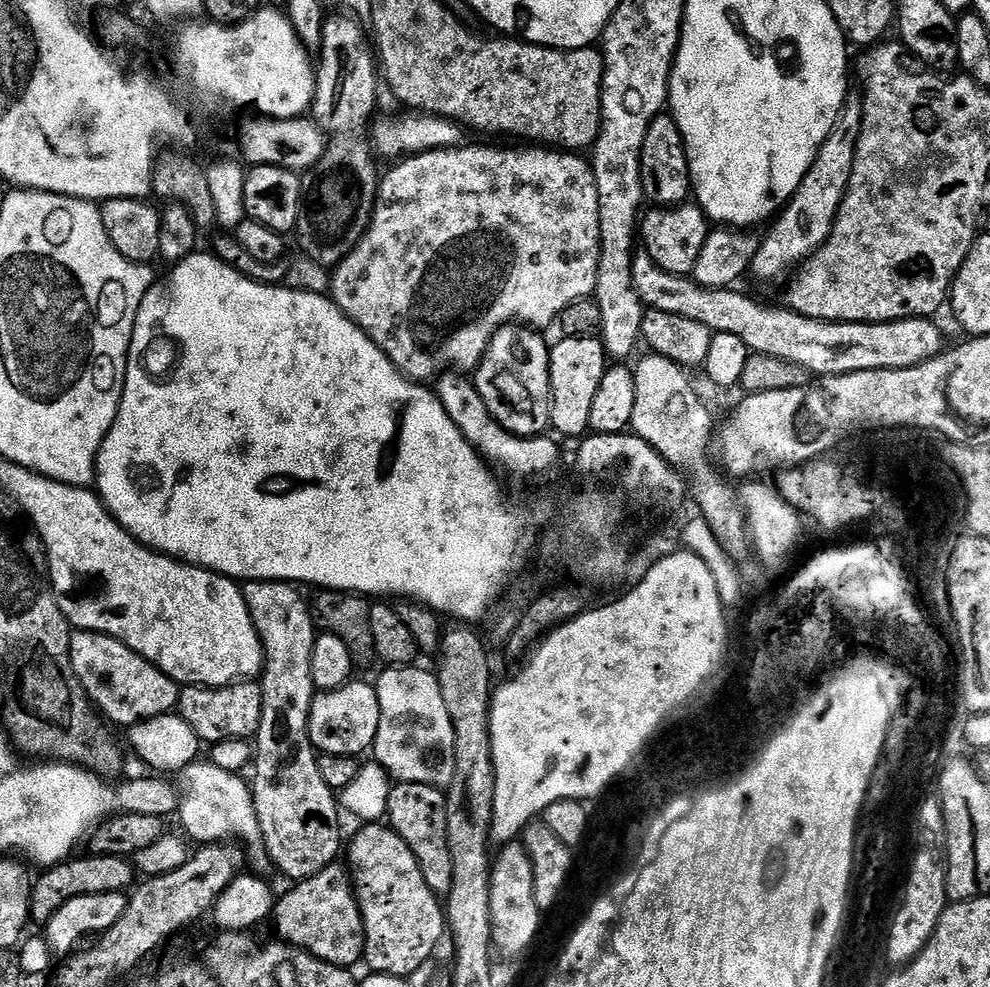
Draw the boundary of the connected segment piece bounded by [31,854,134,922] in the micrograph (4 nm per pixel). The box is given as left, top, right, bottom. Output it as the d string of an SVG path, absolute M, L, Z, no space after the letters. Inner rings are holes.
M84 854L81 860L69 858L62 864L51 865L40 877L36 876L32 884L31 919L47 922L70 898L86 894L106 894L124 892L133 887L132 868L123 855L96 856Z

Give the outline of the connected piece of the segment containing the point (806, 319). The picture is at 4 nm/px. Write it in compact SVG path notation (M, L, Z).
M640 250L632 257L632 285L638 290L640 299L649 309L669 312L672 316L690 318L703 324L712 332L738 334L742 342L746 342L749 353L758 356L773 356L779 360L794 362L806 369L810 374L817 372L817 377L846 375L854 371L874 371L883 368L912 368L925 360L932 359L945 347L940 332L928 318L909 318L891 322L833 322L831 320L815 320L809 316L800 316L791 307L771 308L768 304L759 304L731 287L704 288L692 278L673 276L671 272L662 270L650 258L650 254Z

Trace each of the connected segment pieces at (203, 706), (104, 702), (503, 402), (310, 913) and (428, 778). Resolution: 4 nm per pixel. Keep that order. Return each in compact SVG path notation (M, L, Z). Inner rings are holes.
M233 682L223 688L188 686L180 693L178 715L187 722L201 741L215 746L225 740L255 737L262 718L262 690L256 682Z
M76 630L71 634L73 635L72 641L66 649L66 655L70 661L70 672L80 679L87 699L105 717L108 715L116 724L128 724L127 726L139 724L136 706L124 706L124 700L126 704L132 704L148 696L152 698L152 680L162 680L160 684L166 686L166 682L171 682L173 677L168 676L158 665L151 664L145 656L138 654L134 649L124 650L124 644L118 646L118 640L113 636L108 636L105 632ZM135 652L136 658L134 658Z
M509 322L496 329L492 340L488 343L483 358L480 359L480 367L475 369L474 383L478 394L486 402L490 414L507 432L514 436L535 438L549 431L552 423L552 388L550 382L550 366L548 365L549 341L544 341L539 336L539 331L525 326L520 322Z
M343 863L327 864L318 874L291 885L292 889L275 901L274 919L276 932L281 941L287 942L305 952L312 953L320 960L336 964L340 968L351 969L352 964L361 963L364 956L364 919L360 913L360 903L356 900L356 890L351 871Z
M388 666L383 670L384 672L379 676L378 682L375 683L375 689L377 698L379 700L379 707L381 708L381 718L379 720L379 728L377 730L377 735L374 740L374 744L372 747L372 755L374 754L376 758L376 764L385 768L390 776L399 783L425 783L425 784L433 784L436 787L444 788L448 785L451 785L453 778L456 776L456 730L453 727L452 718L449 715L449 710L446 708L445 696L441 692L440 679L439 677L432 671L432 673L422 670L420 668L416 668L417 666ZM433 755L435 760L440 764L446 764L446 766L440 766L440 770L426 770L424 768L424 762Z

